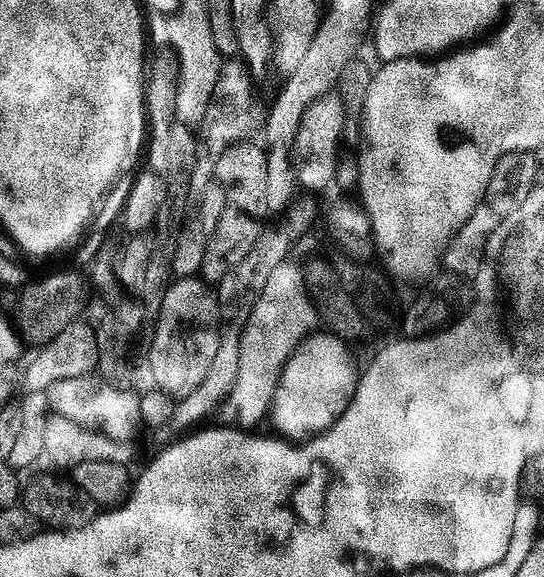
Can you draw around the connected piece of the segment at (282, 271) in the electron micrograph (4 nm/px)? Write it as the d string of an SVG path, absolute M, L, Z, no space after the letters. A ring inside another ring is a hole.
M285 259L267 274L267 281L259 290L253 311L247 316L247 325L239 335L237 377L231 394L221 406L221 414L227 420L224 422L235 427L255 427L251 425L268 416L279 374L283 372L283 366L291 354L316 328L315 321L317 325L311 294L303 284L303 270L298 264L294 265L291 259Z

